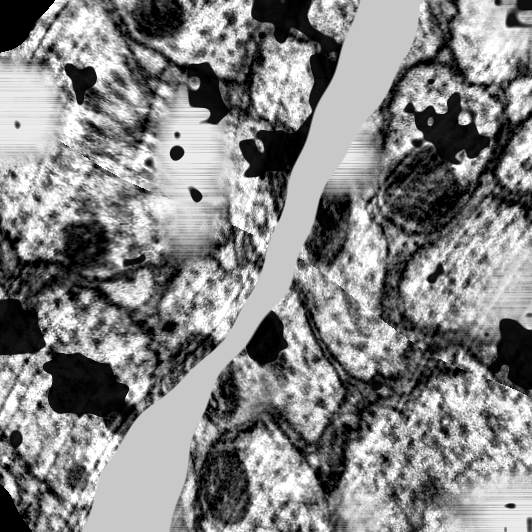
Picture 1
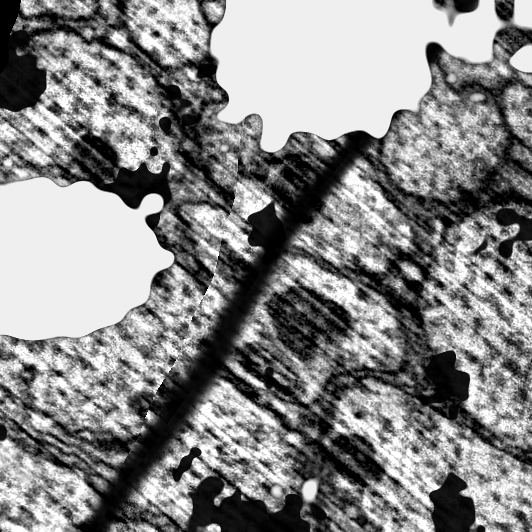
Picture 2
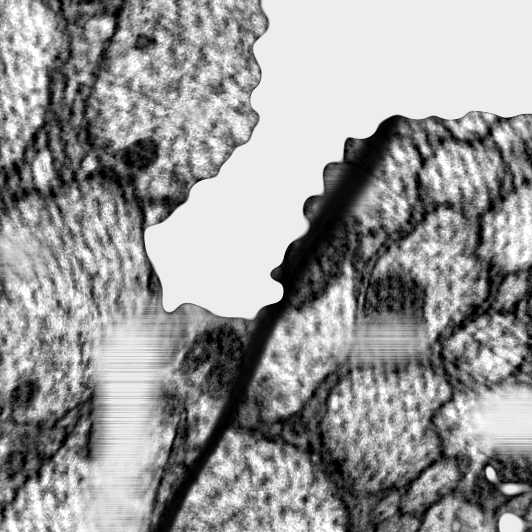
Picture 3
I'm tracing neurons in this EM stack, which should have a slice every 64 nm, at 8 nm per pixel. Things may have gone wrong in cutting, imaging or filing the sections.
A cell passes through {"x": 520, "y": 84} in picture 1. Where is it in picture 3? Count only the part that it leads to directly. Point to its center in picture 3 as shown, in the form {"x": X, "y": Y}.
{"x": 511, "y": 290}

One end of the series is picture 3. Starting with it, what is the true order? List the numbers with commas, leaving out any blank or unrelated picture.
3, 2, 1

